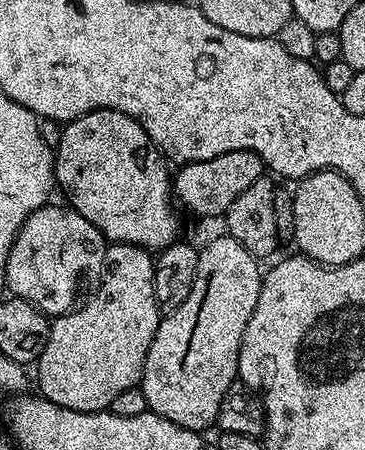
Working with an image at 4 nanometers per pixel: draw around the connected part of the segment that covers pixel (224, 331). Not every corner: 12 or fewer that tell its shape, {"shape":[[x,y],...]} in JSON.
{"shape":[[234,238],[199,250],[139,389],[188,430],[238,381],[263,270]]}

